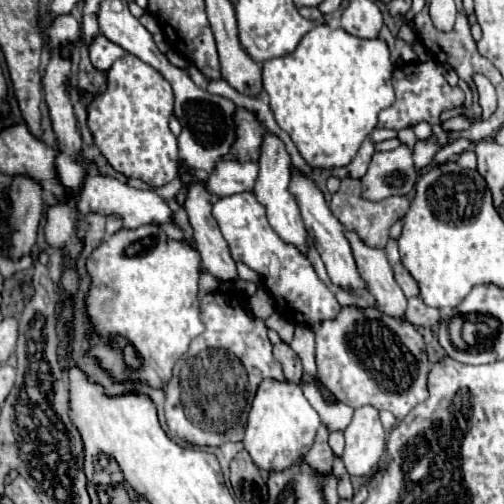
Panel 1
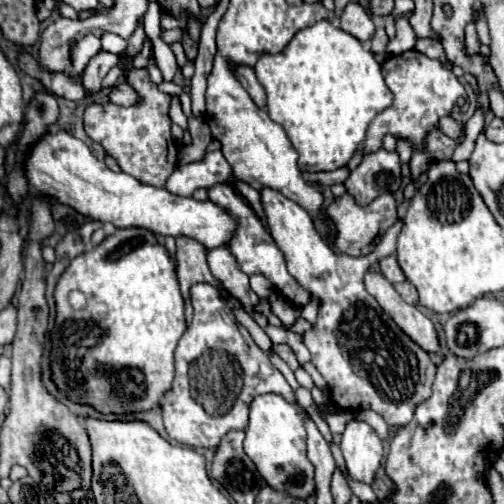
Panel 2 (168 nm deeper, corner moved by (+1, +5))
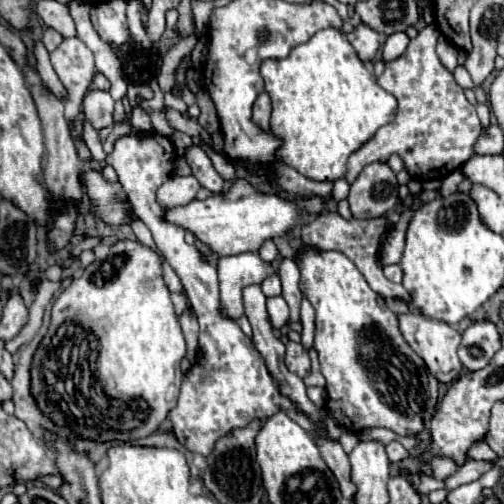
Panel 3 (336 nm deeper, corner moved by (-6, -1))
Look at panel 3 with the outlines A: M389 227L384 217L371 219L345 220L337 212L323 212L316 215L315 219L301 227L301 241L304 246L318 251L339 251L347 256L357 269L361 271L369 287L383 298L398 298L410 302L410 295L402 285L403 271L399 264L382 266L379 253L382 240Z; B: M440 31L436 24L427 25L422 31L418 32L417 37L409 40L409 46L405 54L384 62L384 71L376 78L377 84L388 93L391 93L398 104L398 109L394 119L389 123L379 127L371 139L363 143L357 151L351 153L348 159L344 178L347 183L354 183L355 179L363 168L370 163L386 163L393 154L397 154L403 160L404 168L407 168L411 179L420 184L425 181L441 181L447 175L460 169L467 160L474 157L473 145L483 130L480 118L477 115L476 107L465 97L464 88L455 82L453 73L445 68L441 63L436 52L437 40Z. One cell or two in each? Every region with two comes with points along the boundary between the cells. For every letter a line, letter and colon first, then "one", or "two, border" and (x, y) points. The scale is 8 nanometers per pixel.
A: two, border (383, 266), (383, 273), (391, 281), (401, 284)
B: one

